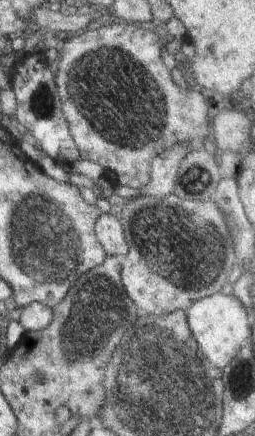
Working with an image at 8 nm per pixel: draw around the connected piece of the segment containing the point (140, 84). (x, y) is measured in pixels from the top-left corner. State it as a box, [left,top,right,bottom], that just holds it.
[54,21,211,189]

